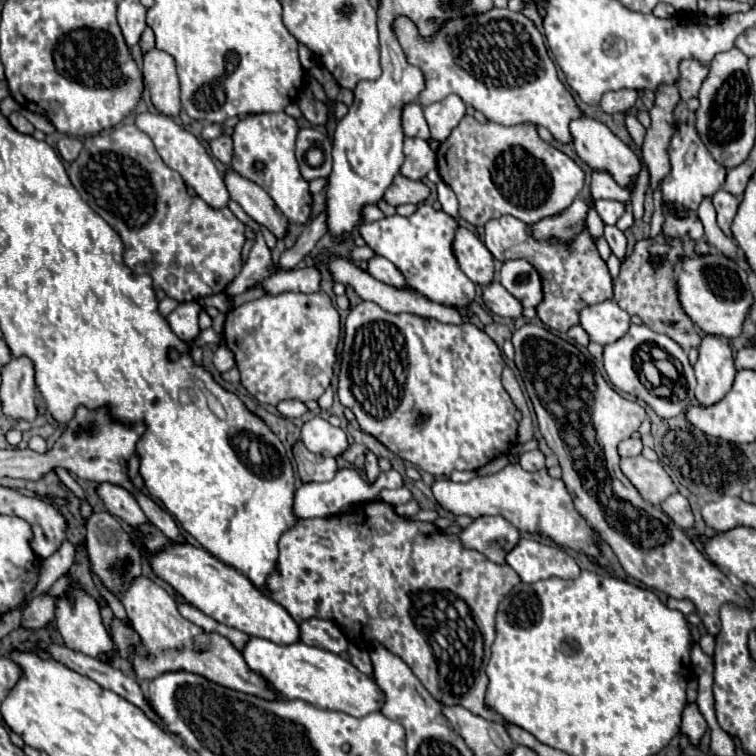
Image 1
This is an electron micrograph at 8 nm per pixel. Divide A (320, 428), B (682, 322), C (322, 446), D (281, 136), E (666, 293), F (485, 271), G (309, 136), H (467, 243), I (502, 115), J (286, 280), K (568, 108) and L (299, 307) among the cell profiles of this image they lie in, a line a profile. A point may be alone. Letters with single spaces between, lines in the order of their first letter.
A C
B E
D
F H
G
I K
J
L

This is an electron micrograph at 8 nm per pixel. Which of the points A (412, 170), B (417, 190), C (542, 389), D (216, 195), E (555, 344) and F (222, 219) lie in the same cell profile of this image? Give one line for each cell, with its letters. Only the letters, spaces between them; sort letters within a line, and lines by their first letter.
A
B
C E
D
F

